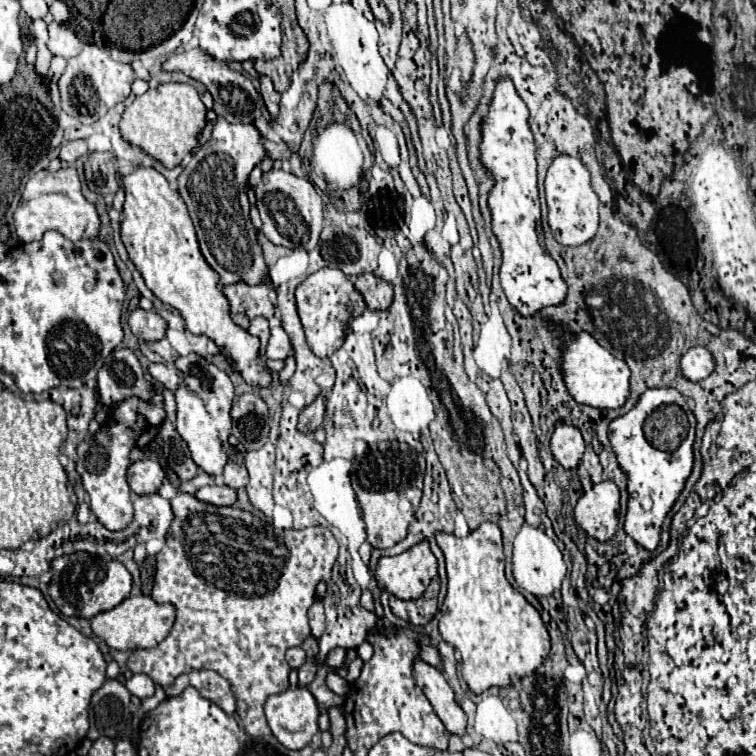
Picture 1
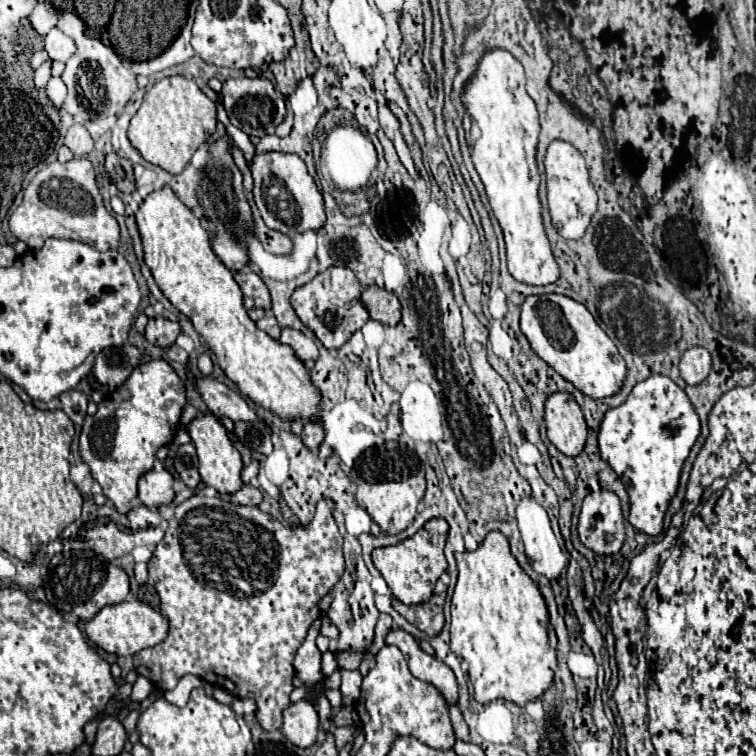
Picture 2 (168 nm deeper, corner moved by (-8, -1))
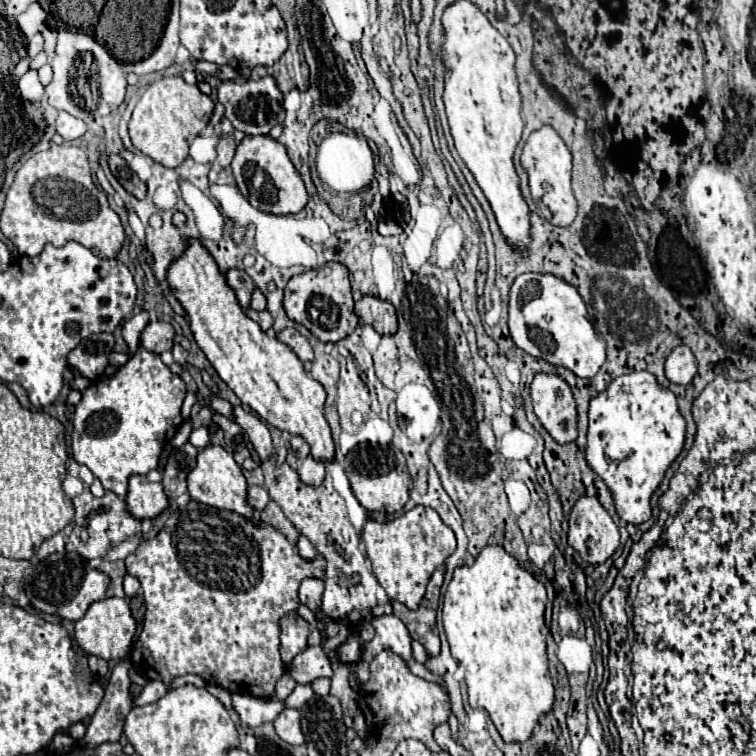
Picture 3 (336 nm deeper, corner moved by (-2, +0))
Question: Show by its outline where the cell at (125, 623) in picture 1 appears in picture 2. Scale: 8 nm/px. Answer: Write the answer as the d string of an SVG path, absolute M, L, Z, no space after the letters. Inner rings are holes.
M128 599L120 605L104 607L94 619L86 623L86 635L90 637L90 641L94 641L108 653L134 655L142 649L154 647L164 641L164 637L168 635L168 619L160 611L152 609L148 603L142 603L138 599Z

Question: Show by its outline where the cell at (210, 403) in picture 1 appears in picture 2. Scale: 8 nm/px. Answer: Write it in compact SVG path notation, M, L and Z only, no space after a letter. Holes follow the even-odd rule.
M210 411L200 413L200 417L190 421L188 433L192 437L192 443L194 443L196 451L198 451L198 461L200 461L198 471L202 475L202 479L206 481L206 485L216 487L220 495L228 495L228 493L238 491L242 487L242 481L240 481L242 459L240 459L238 449L232 445L230 437L228 437L228 431L222 425L222 421L216 415L212 415Z

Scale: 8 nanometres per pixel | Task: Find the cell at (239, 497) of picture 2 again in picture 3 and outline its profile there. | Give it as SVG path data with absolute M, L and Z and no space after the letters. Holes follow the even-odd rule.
M250 486L248 488L248 504L252 508L256 508L258 512L262 512L268 506L268 500L270 500L270 496L268 496L266 488L262 488L262 486Z

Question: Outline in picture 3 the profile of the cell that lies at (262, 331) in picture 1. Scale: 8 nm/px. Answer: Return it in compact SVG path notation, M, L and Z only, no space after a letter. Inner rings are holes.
M248 308L248 310L246 310L246 314L248 314L254 322L258 322L258 324L260 324L260 328L262 328L264 332L268 332L268 330L272 328L272 322L274 322L274 320L272 320L270 312L266 312L266 310L264 310L264 312L256 312L256 310Z

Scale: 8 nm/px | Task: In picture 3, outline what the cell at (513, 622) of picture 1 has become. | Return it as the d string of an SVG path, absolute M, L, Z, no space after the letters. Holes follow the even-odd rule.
M486 546L472 566L456 568L444 596L444 632L454 660L466 668L466 684L470 696L468 702L470 706L488 710L504 742L530 740L540 716L548 714L554 704L554 684L546 660L546 636L550 630L544 624L544 606L544 584L540 584L530 572L522 570L502 546Z

